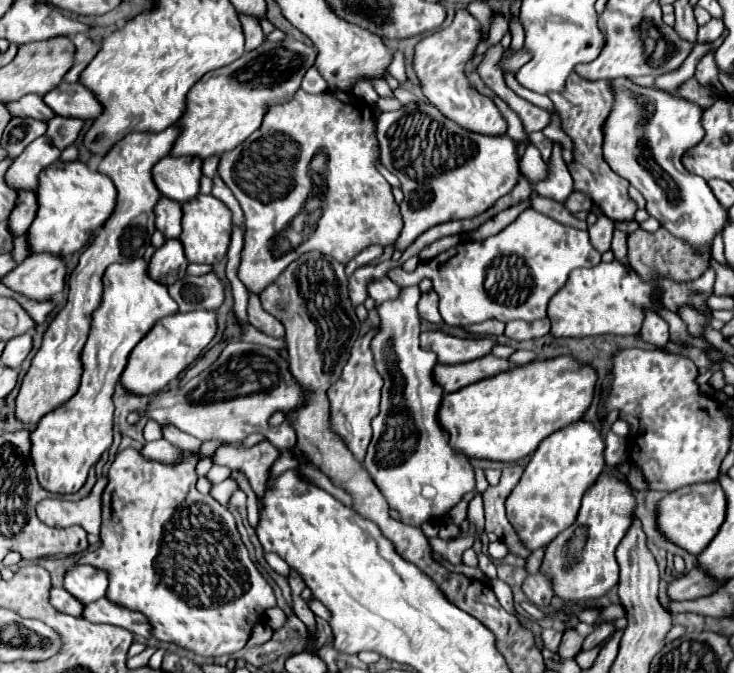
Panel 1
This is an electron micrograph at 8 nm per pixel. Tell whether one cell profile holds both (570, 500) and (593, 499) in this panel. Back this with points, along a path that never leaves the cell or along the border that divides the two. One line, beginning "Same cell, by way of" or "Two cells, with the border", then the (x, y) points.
Two cells, with the border (547, 546), (562, 531), (565, 531), (574, 523), (577, 519), (584, 493), (596, 483), (598, 477), (602, 474)

